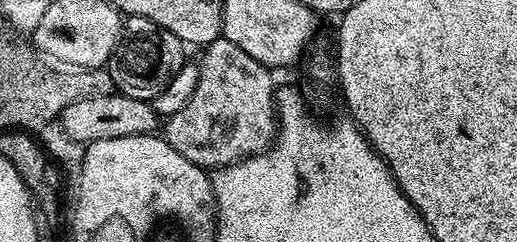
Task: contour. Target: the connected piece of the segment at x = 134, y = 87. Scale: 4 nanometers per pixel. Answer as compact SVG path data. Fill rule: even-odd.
M126 16L125 26L121 31L119 44L115 52L105 64L105 69L111 74L114 90L120 95L128 95L134 99L155 99L157 93L177 77L177 73L183 68L185 62L185 44L169 29L161 29L149 17Z

